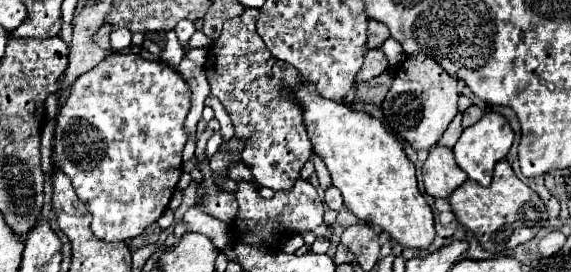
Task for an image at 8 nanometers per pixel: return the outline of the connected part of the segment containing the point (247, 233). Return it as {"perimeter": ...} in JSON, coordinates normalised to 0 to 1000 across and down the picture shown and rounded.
{"perimeter":[[[522,654],[508,699],[483,706],[473,735],[459,728],[448,706],[445,669],[417,662],[417,699],[410,706],[417,735],[417,787],[410,801],[410,860],[420,890],[434,904],[487,904],[494,860],[532,860],[550,853],[553,875],[578,882],[585,860],[585,831],[567,824],[567,750],[557,699],[532,654]]]}

